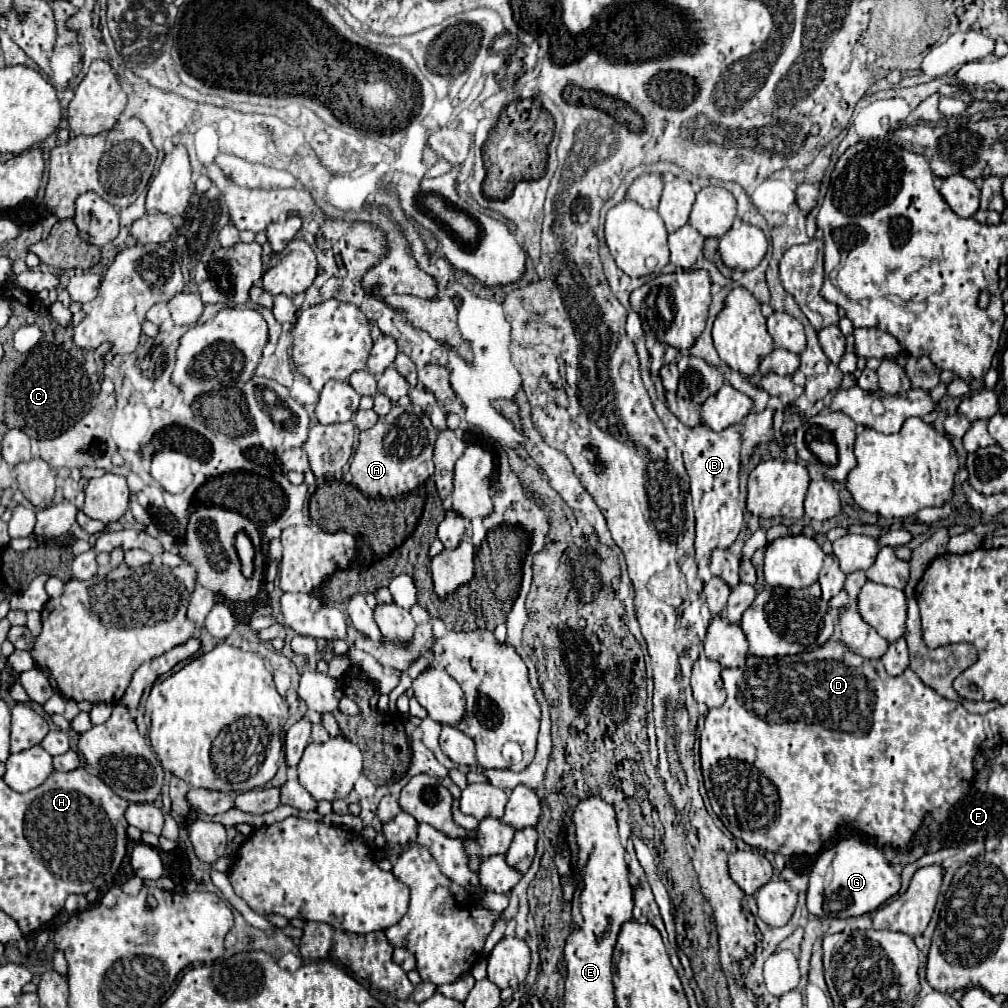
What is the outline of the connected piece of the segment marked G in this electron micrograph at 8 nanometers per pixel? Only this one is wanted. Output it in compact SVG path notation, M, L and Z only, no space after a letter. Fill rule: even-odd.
M849 835L819 853L807 889L807 909L821 919L859 917L875 911L889 897L897 895L899 887L901 879L885 861L883 851L875 843L863 841L859 835Z

